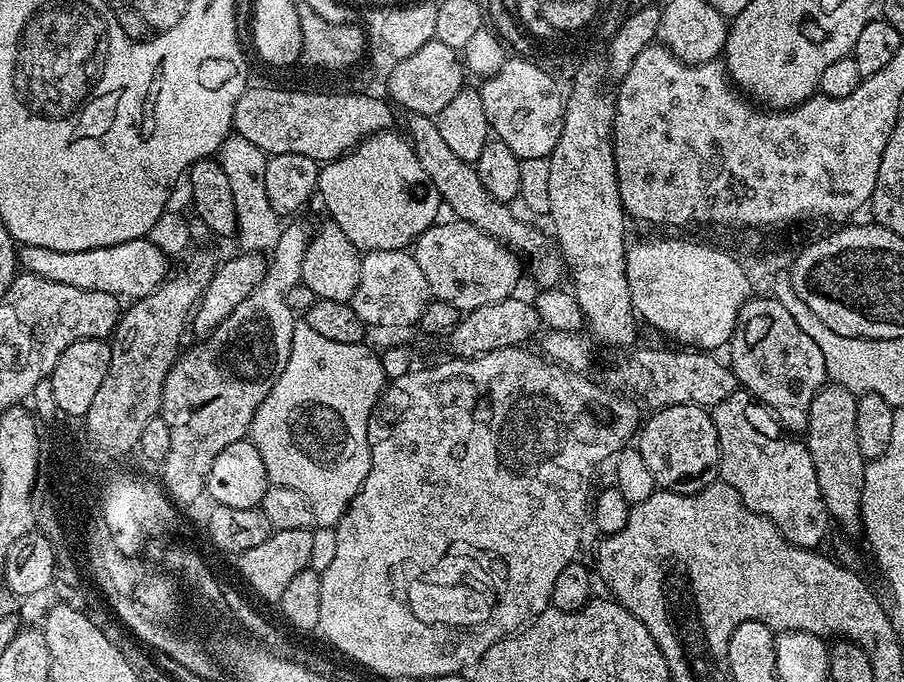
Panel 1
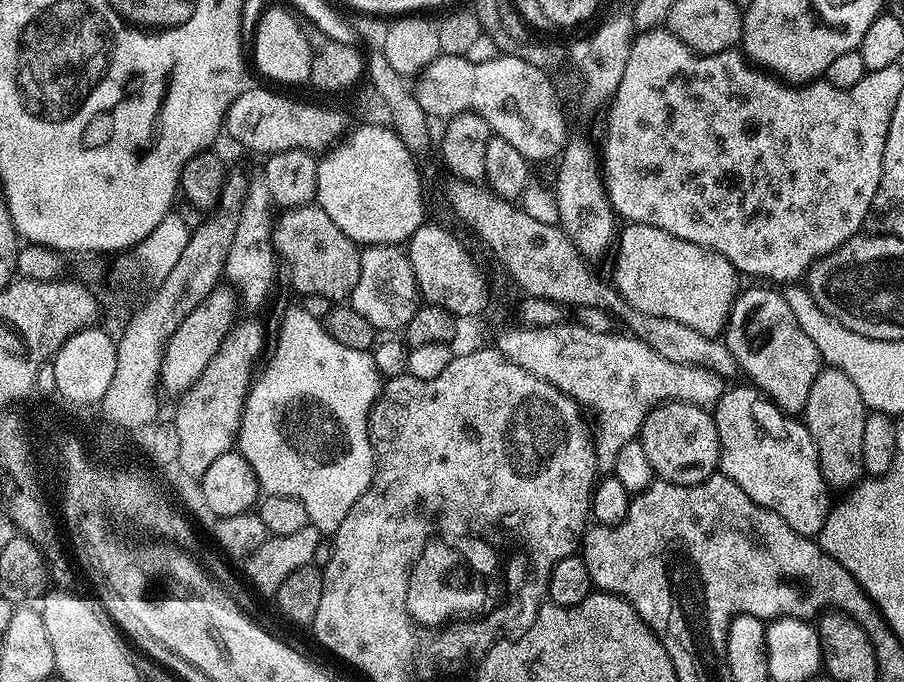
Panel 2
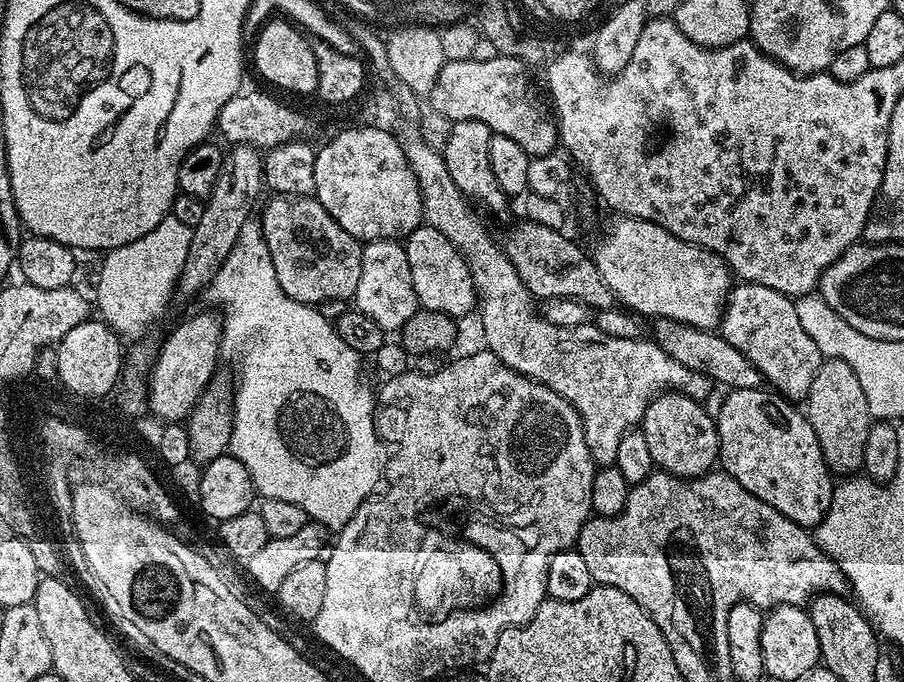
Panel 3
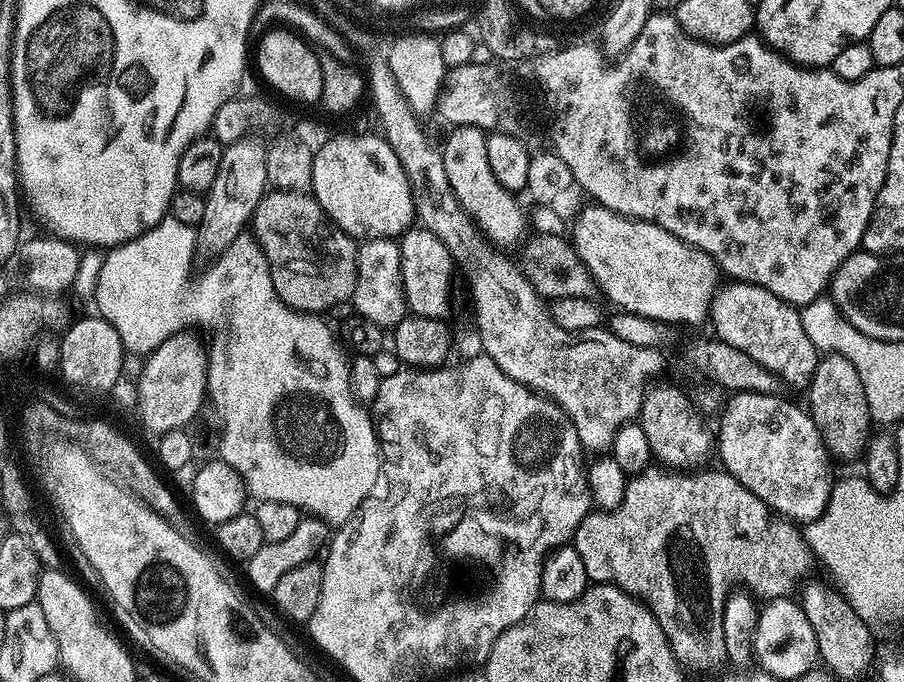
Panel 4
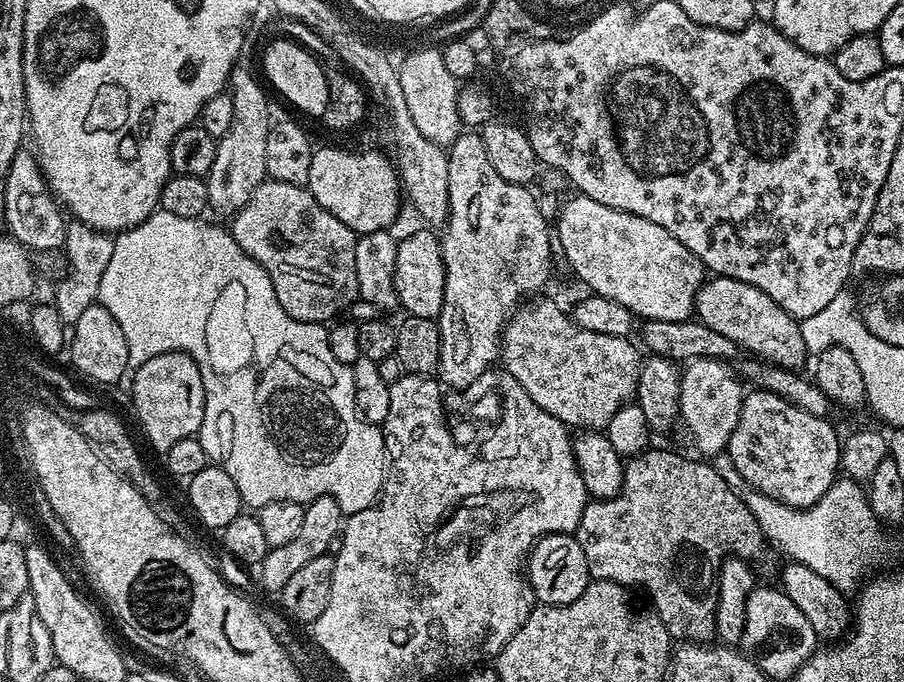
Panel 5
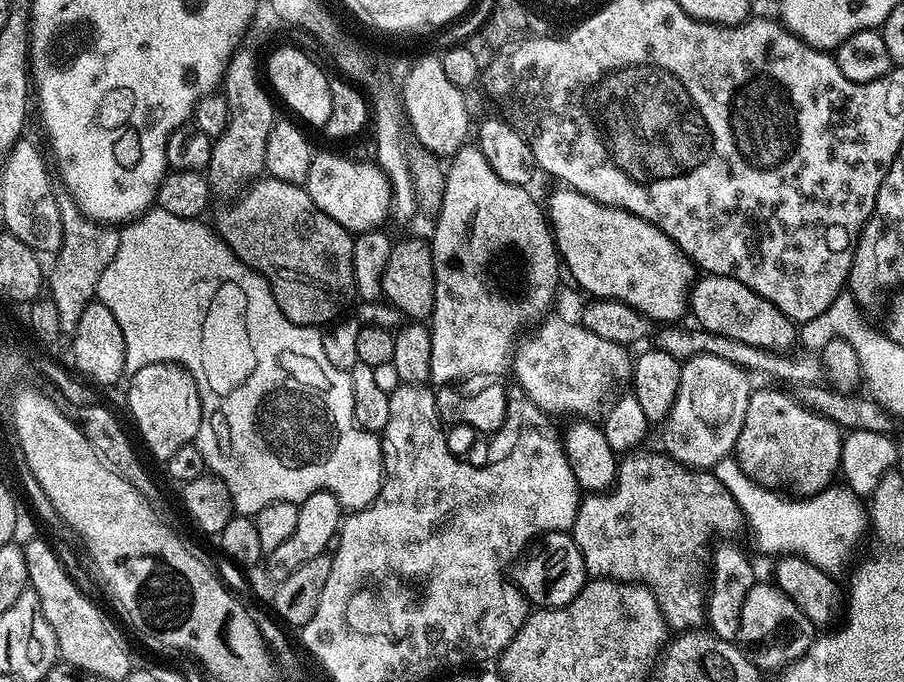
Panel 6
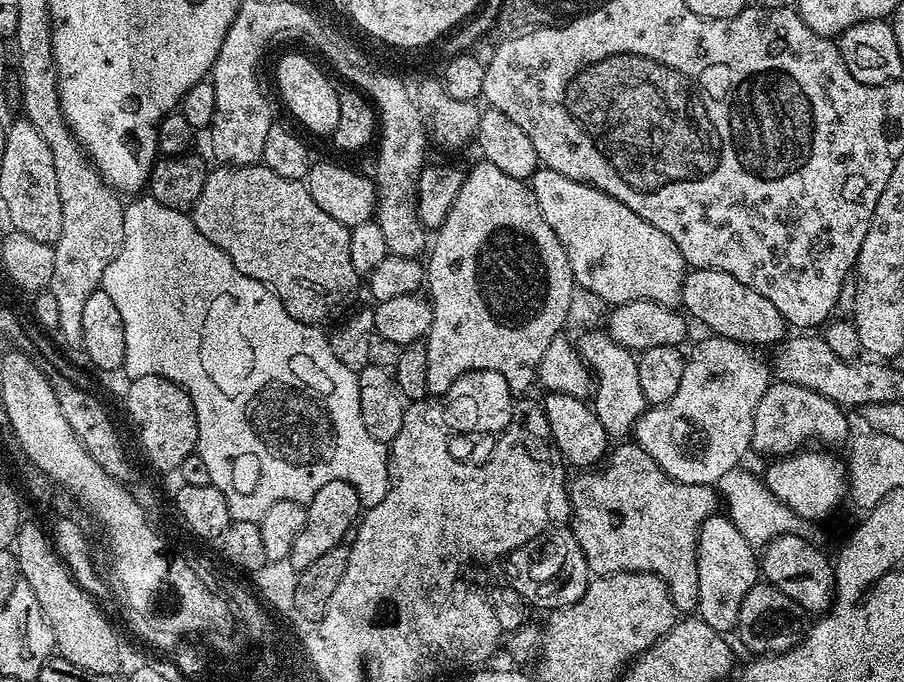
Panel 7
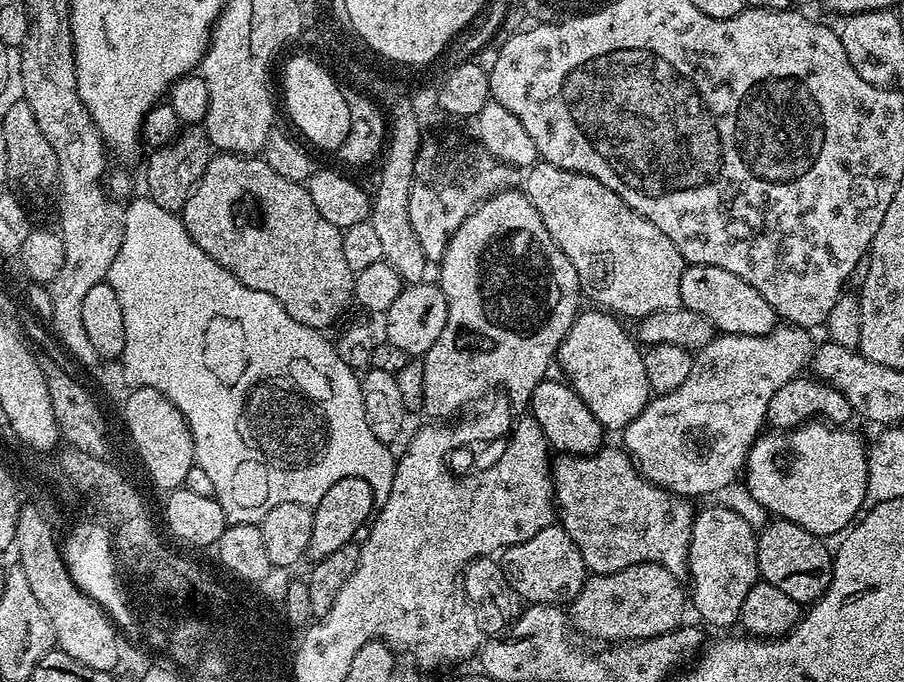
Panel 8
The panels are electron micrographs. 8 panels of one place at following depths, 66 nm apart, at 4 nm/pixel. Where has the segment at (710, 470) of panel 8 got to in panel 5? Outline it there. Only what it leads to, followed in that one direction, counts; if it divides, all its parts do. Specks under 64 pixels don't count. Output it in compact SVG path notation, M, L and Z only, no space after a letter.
M694 359L680 377L679 423L692 435L693 446L704 458L715 458L727 449L734 426L738 426L740 407L744 404L745 385L727 366L723 359Z

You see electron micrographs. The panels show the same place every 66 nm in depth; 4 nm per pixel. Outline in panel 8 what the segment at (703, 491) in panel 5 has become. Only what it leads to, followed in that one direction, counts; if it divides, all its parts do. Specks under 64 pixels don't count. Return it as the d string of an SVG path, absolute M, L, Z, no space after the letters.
M601 447L589 456L555 457L552 465L552 487L554 504L558 509L559 523L570 534L574 546L584 559L584 567L589 573L609 576L611 572L622 570L635 564L657 564L678 578L688 576L688 551L694 515L693 501L683 496L675 496L664 488L651 484L640 475L631 456L623 447Z

